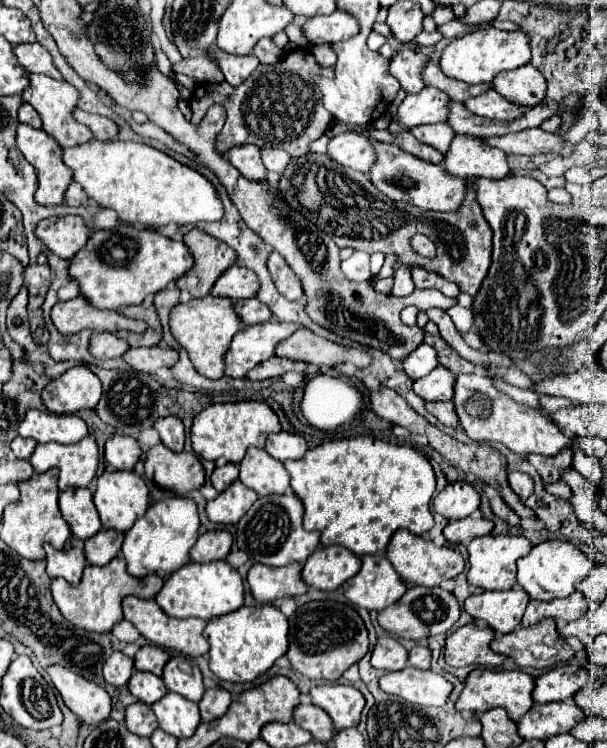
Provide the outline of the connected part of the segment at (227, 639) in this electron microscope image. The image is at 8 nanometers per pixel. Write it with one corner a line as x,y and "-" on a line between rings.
259,604
253,608
241,606
231,614
213,618
205,628
205,638
211,644
209,668
219,680
253,682
265,674
275,664
275,660
285,656
289,648
287,632
287,616
273,604

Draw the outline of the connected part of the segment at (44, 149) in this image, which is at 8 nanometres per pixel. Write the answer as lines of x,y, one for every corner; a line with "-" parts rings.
17,126
17,146
25,160
37,172
37,192
35,202
39,206
59,206
63,202
65,190
71,182
71,172
61,164
61,146
45,136
45,130
35,130
31,126

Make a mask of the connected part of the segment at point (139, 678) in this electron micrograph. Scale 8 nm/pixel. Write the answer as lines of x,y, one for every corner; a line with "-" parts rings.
135,672
129,680
129,692
143,704
155,704
167,694
167,688
161,678
153,676
151,672

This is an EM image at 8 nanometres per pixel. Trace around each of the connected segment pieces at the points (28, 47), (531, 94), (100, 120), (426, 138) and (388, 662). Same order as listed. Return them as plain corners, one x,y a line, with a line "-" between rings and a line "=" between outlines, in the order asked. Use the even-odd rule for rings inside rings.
25,42
25,44
17,44
13,48
19,64
27,70
27,72
35,72
35,74
45,74
49,78
61,78
61,74
57,72
57,68
53,68
53,60
51,54
37,42
=
525,64
517,70
505,70
493,80
493,90
519,106
537,106
545,98
545,78
537,68
=
73,110
73,118
75,118
75,114
79,116
77,120
81,124
85,124
97,140
112,140
118,134
119,129
117,125
108,118
97,114
87,114
83,110
=
427,124
427,126
417,126
413,128
413,136
419,142
425,142
433,148
437,148
439,152
447,152
449,150
449,142
453,140
455,132
453,128
449,128
449,124
=
391,636
379,638
371,654
371,666
385,672
403,670
407,666
407,650

